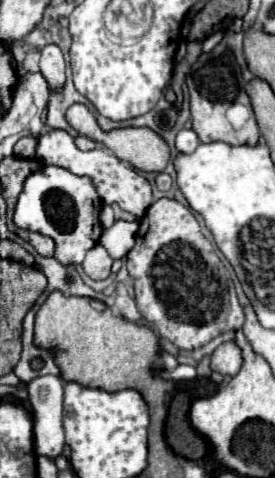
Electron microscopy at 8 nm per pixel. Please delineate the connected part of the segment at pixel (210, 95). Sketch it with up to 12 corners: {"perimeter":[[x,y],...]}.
{"perimeter":[[227,46],[191,66],[193,130],[201,142],[255,146],[255,118],[235,130],[227,108],[247,104]]}

